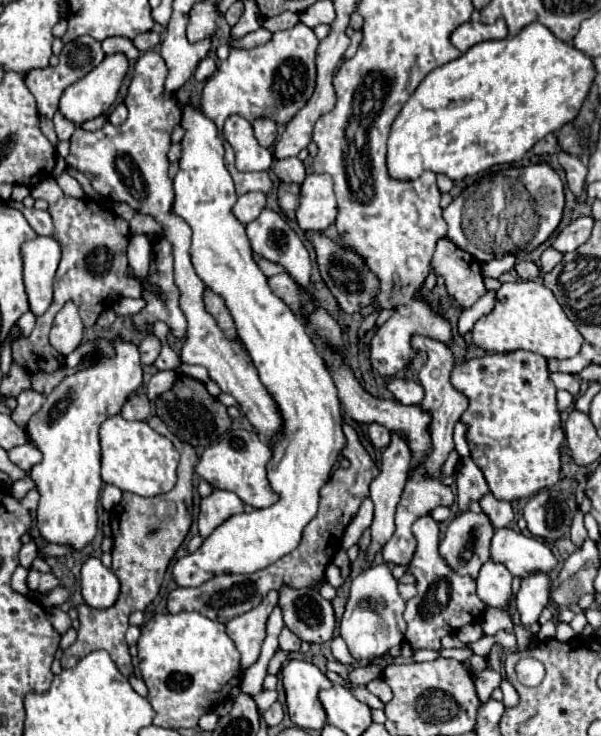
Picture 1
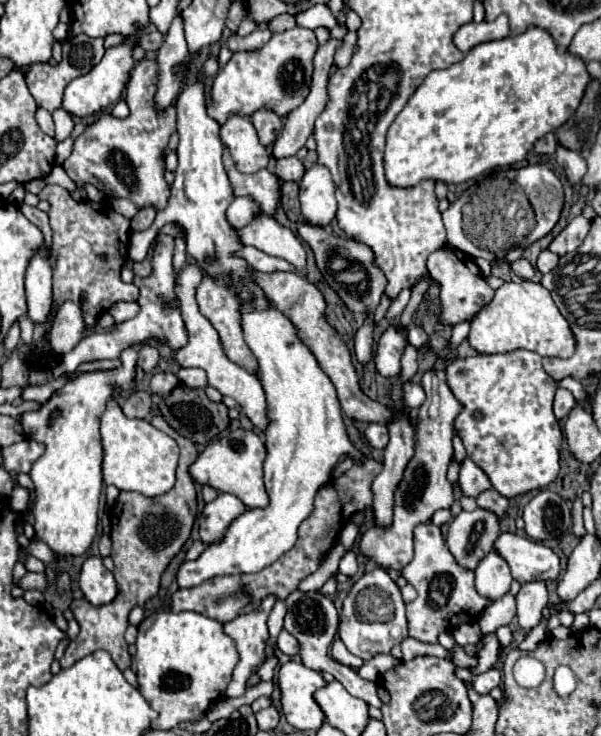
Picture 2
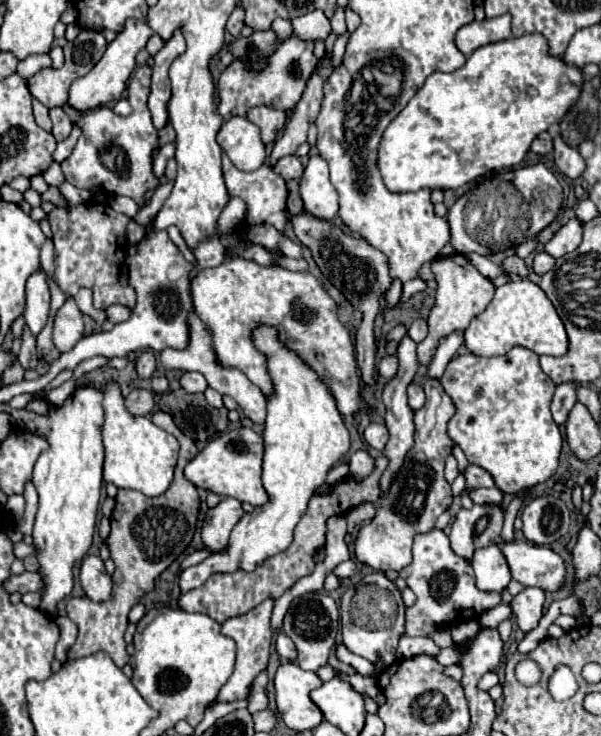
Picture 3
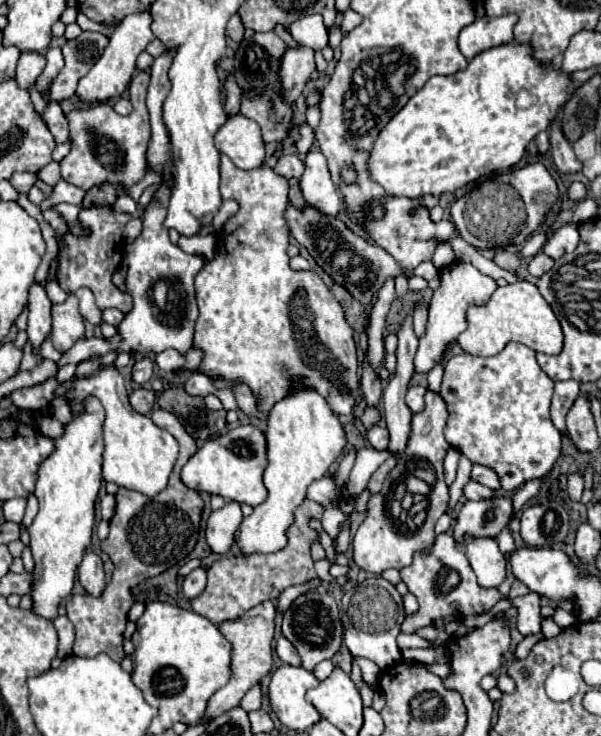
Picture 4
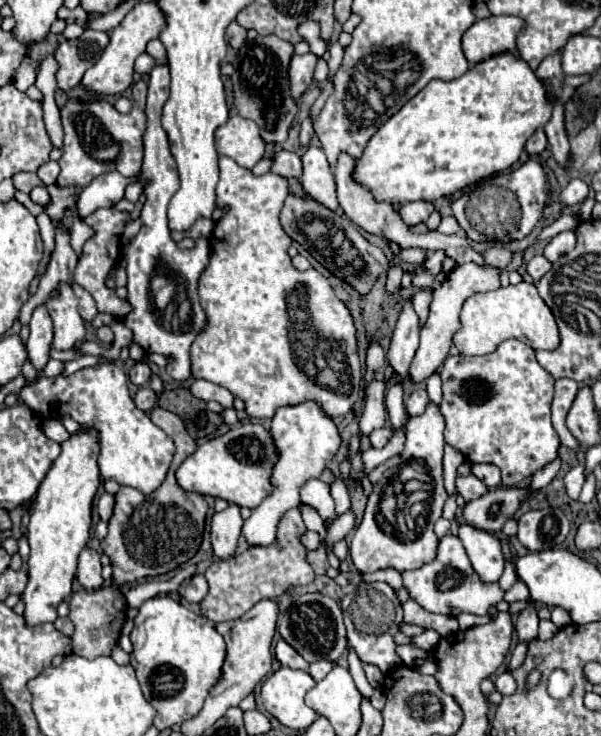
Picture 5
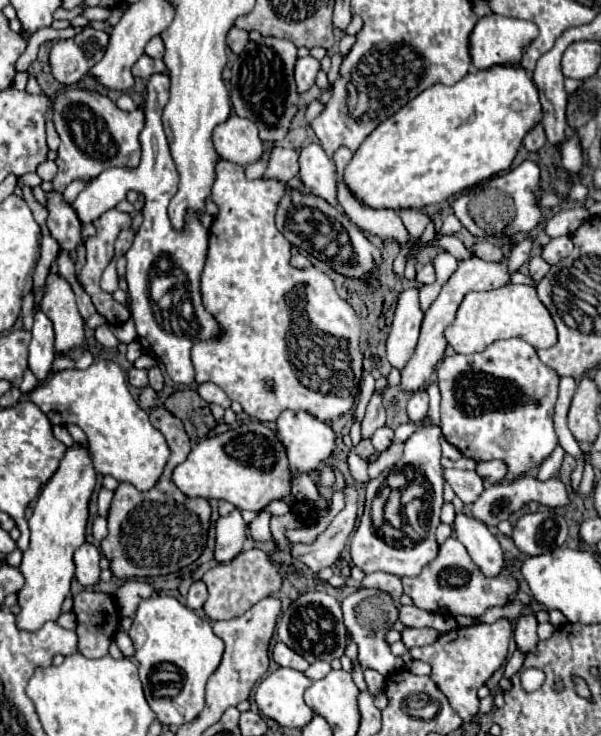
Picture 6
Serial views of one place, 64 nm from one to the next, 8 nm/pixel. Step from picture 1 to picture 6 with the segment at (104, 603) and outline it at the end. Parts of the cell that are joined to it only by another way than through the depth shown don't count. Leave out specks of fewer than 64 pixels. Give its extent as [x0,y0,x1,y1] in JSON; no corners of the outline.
[74,544,100,586]

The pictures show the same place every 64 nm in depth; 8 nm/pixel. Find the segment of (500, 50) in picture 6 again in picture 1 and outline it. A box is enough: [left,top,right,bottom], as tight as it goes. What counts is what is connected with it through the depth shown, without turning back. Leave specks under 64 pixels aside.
[450,20,508,52]

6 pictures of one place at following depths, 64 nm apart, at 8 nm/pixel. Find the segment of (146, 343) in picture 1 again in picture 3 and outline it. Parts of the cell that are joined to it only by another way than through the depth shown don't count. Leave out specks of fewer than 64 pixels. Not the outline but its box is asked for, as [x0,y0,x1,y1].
[136,350,156,378]

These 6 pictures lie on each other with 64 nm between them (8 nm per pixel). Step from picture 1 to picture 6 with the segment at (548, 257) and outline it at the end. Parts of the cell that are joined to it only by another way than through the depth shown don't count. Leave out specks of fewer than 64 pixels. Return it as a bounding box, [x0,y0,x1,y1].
[528,256,550,282]

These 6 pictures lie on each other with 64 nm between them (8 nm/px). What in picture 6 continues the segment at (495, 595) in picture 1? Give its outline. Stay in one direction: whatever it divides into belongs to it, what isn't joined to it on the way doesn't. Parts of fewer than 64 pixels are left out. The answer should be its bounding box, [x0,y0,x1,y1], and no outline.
[454,514,504,578]

